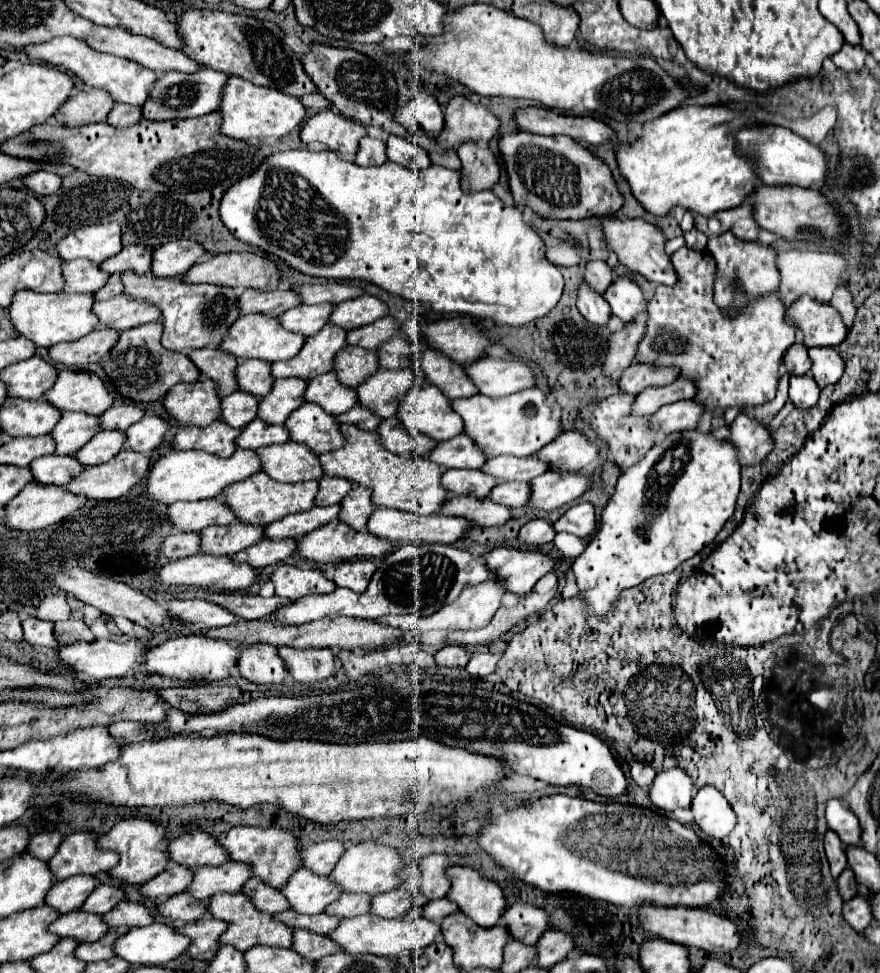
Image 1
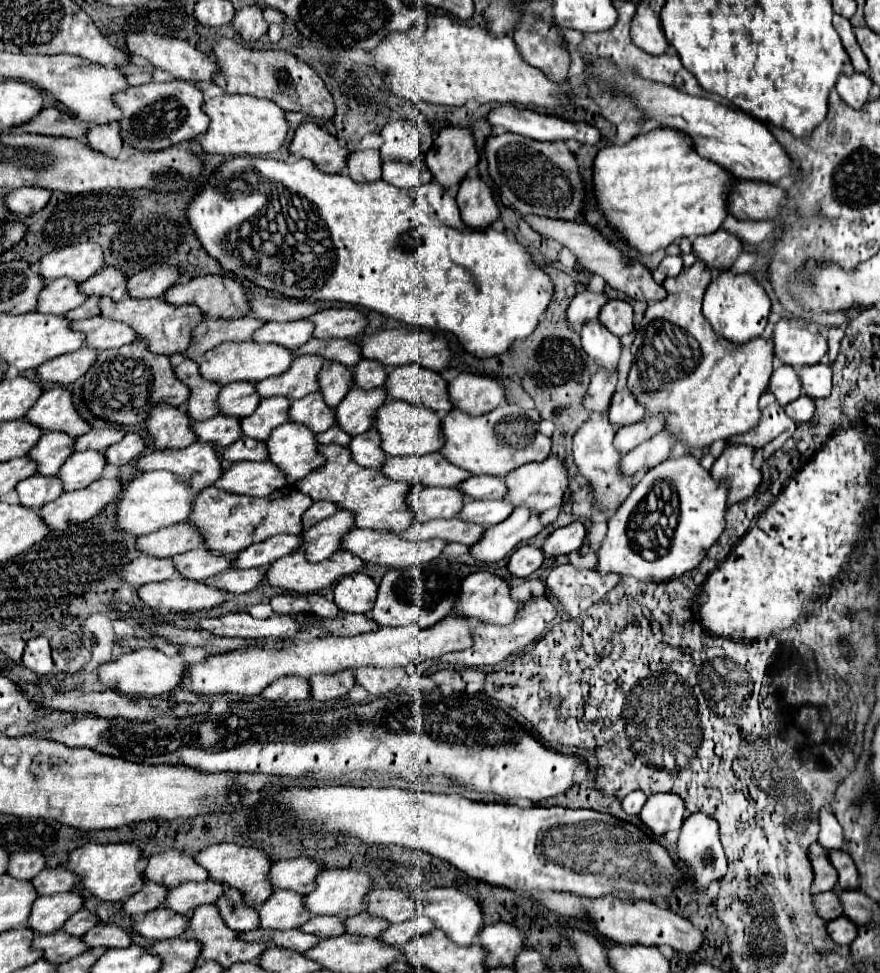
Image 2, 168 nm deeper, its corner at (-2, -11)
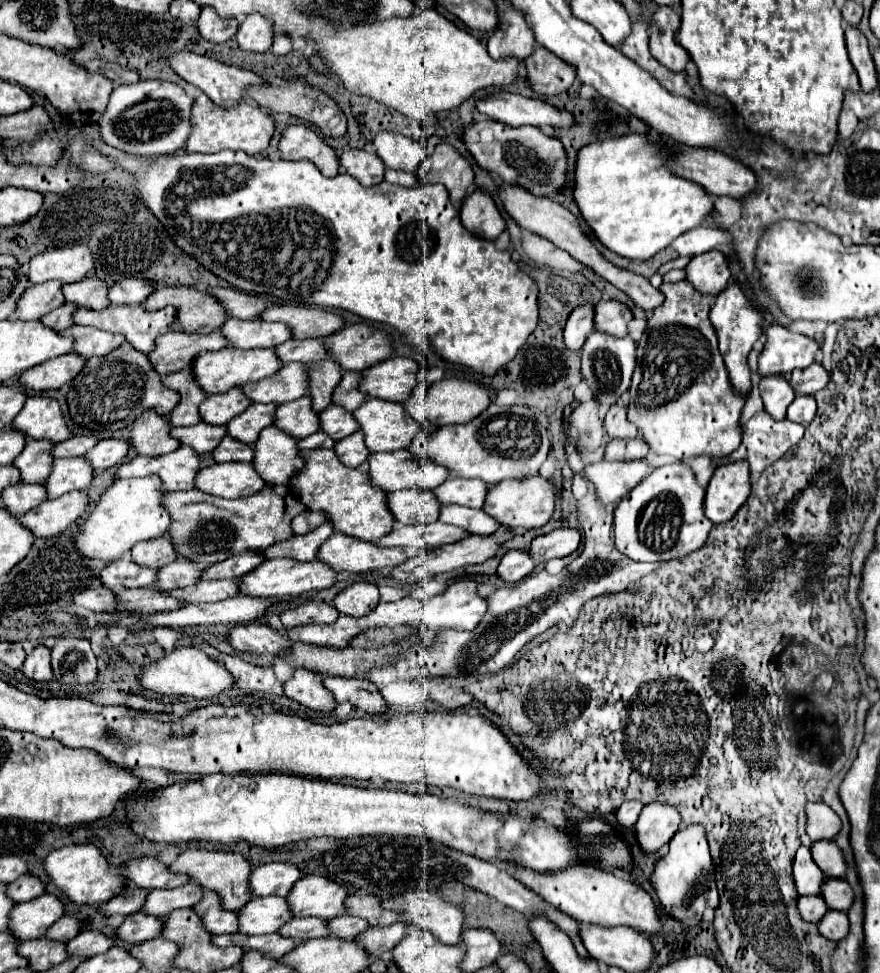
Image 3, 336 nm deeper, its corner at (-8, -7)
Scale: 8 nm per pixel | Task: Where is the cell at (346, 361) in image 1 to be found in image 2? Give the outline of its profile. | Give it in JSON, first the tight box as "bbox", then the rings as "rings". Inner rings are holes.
{"bbox":[318,361,352,409],"rings":[[[324,361],[320,373],[318,373],[318,385],[320,393],[324,397],[324,403],[334,409],[346,397],[352,385],[352,371],[336,361]]]}

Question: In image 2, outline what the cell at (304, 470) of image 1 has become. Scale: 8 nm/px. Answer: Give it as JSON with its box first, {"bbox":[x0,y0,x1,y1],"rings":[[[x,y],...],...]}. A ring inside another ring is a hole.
{"bbox":[214,461,288,497],"rings":[[[242,461],[232,463],[214,485],[228,493],[266,497],[272,491],[288,485],[288,481],[282,477],[280,469],[274,469],[270,461]]]}

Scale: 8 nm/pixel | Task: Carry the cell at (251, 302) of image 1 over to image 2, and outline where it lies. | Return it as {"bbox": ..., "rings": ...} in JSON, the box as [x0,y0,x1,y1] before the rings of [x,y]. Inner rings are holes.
{"bbox":[182,315,264,359],"rings":[[[246,315],[240,319],[204,319],[194,331],[194,345],[190,345],[190,353],[182,353],[186,359],[198,359],[208,349],[224,343],[224,341],[248,341],[252,333],[264,323]]]}

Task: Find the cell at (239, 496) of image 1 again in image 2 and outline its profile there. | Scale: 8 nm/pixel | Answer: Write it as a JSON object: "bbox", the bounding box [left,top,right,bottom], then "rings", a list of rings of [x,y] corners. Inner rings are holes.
{"bbox":[188,485,312,557],"rings":[[[212,485],[212,487],[204,489],[202,493],[198,493],[198,497],[194,499],[188,523],[196,525],[196,529],[200,529],[208,551],[232,557],[232,555],[240,553],[242,549],[254,545],[254,543],[266,541],[280,533],[300,535],[302,533],[300,519],[310,505],[312,505],[310,497],[306,497],[304,493],[298,493],[296,489],[258,499],[258,497],[226,493]]]}

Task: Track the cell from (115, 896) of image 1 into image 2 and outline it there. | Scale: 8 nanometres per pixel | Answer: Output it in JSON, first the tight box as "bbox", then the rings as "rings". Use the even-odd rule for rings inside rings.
{"bbox":[62,909,98,937],"rings":[[[80,909],[78,913],[74,913],[64,925],[62,925],[62,931],[68,933],[68,935],[74,935],[74,937],[82,937],[88,929],[92,929],[94,925],[98,923],[98,919],[94,915],[90,915],[86,909]]]}

